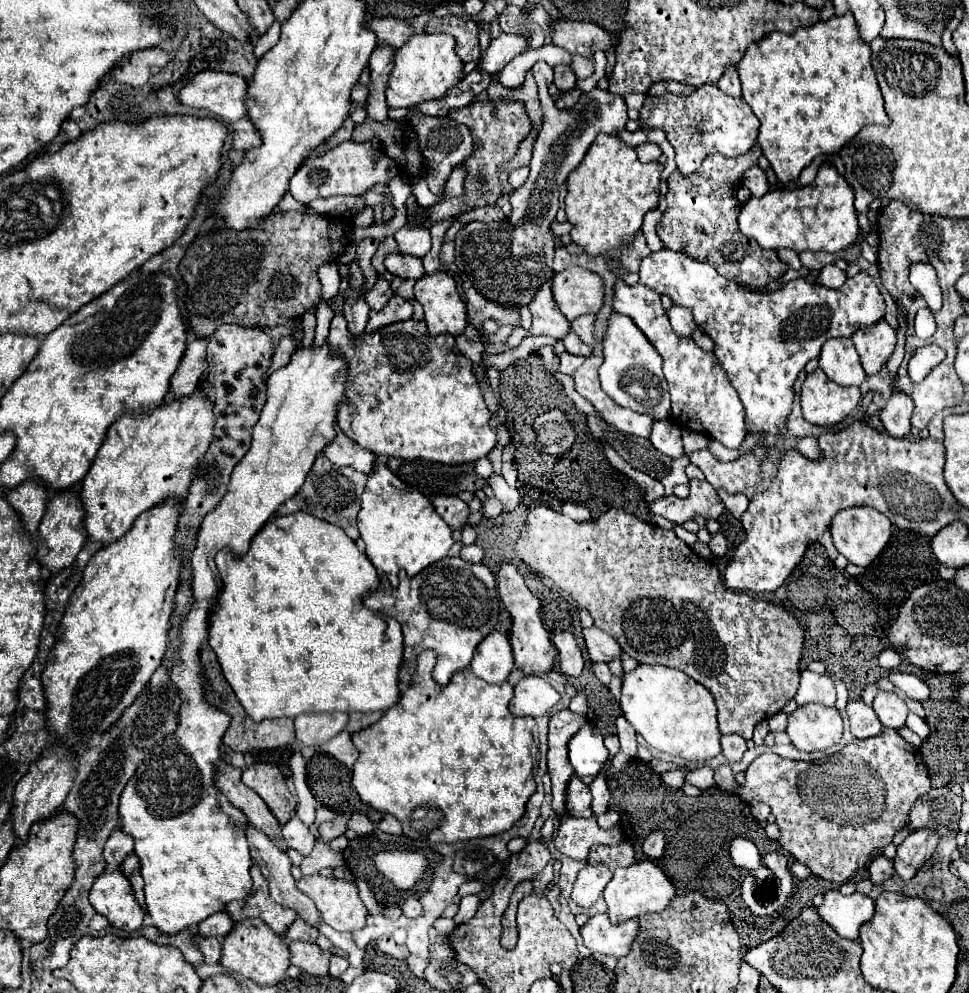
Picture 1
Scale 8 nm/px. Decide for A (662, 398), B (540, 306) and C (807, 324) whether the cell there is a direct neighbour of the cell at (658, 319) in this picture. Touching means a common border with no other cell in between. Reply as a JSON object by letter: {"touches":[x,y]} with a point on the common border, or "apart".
{"A":{"touches":[655,351]},"B":"apart","C":{"touches":[734,388]}}

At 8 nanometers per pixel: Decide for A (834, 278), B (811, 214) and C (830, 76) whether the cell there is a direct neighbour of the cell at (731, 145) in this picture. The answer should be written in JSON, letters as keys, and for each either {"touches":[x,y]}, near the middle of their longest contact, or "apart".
{"A":"apart","B":"apart","C":{"touches":[754,114]}}

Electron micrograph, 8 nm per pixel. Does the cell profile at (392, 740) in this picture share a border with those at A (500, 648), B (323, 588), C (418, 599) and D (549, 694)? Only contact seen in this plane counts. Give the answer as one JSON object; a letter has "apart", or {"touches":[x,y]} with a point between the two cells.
{"A":{"touches":[484,679]},"B":{"touches":[393,704]},"C":{"touches":[449,680]},"D":{"touches":[512,713]}}

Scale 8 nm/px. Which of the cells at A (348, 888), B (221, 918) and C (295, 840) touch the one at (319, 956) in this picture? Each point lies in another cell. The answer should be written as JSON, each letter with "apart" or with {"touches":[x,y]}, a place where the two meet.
{"A":"apart","B":"apart","C":"apart"}

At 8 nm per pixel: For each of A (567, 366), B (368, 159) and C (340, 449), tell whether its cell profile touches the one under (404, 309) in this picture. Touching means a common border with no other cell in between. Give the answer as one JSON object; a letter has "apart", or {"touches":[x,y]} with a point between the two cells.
{"A":"apart","B":"apart","C":"apart"}

